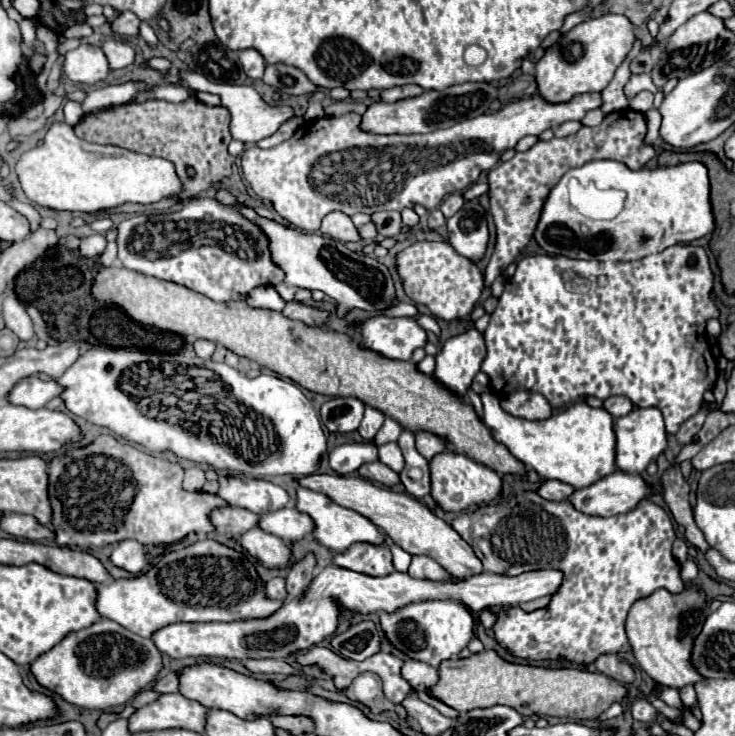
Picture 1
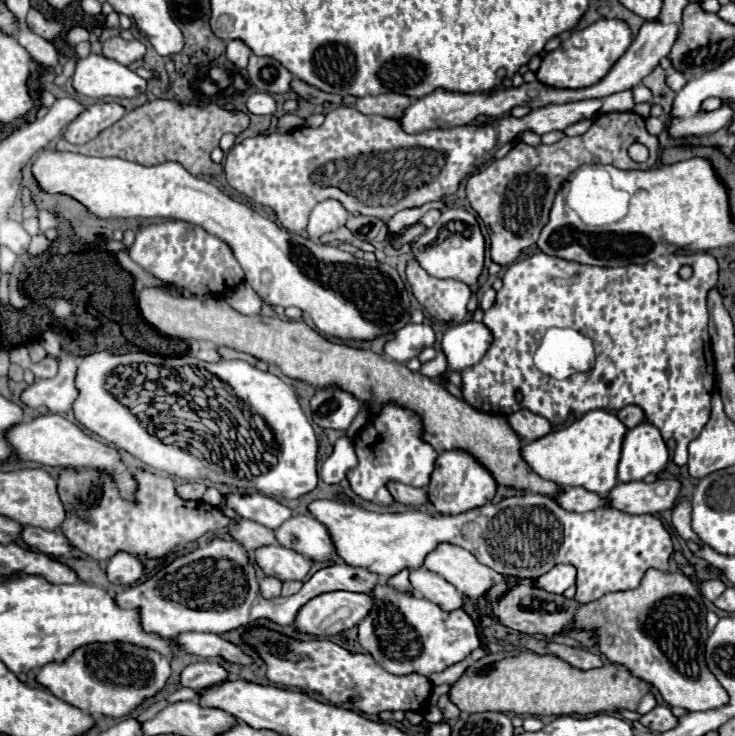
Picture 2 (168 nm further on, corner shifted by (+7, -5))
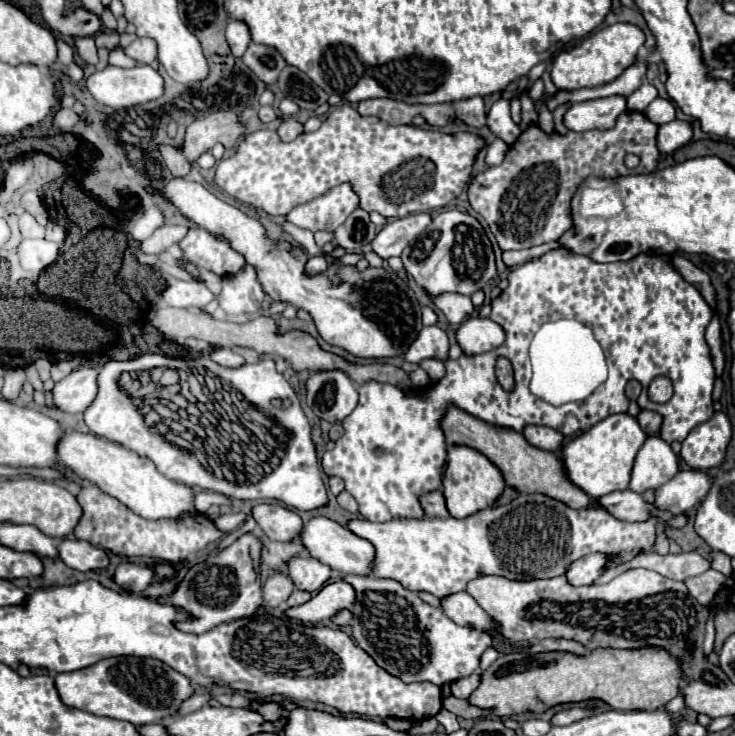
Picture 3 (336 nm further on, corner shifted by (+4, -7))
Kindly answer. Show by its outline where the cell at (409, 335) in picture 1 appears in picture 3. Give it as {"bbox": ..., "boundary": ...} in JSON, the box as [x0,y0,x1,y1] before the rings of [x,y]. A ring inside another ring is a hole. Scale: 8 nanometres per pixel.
{"bbox":[405,326,449,364],"boundary":[[[425,326],[417,340],[411,344],[411,348],[405,354],[407,362],[419,364],[425,358],[437,358],[437,360],[447,360],[449,352],[449,338],[439,326]]]}

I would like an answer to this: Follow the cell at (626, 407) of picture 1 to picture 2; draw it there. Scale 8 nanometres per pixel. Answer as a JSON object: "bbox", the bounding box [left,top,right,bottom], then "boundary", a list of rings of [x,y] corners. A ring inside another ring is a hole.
{"bbox":[616,406,644,428],"boundary":[[[624,406],[622,410],[616,412],[616,416],[620,418],[620,422],[624,422],[624,426],[634,428],[644,420],[644,412],[638,406]]]}

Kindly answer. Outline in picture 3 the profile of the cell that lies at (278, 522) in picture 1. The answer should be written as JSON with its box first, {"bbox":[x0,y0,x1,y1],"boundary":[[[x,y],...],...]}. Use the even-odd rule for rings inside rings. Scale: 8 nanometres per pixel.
{"bbox":[301,518,375,574],"boundary":[[[311,518],[301,532],[301,542],[309,550],[309,554],[323,564],[327,564],[337,574],[371,574],[371,560],[375,560],[375,546],[369,540],[355,536],[349,528],[329,520],[329,518]]]}

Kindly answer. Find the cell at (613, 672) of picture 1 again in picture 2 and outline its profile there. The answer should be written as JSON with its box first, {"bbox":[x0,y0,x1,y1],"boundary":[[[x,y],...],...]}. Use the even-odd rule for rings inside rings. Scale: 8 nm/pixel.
{"bbox":[548,644,604,670],"boundary":[[[548,644],[548,650],[554,656],[562,658],[564,662],[568,662],[570,666],[580,668],[580,670],[592,670],[592,668],[604,666],[604,662],[598,654],[588,652],[584,648],[574,648],[574,646],[564,646],[564,644]]]}

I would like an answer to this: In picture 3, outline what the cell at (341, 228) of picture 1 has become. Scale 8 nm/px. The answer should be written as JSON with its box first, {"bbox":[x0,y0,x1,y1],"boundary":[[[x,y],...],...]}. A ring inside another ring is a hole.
{"bbox":[285,184,359,232],"boundary":[[[341,184],[329,190],[321,198],[295,206],[285,216],[285,220],[295,224],[297,228],[305,228],[311,232],[317,230],[335,232],[335,228],[339,228],[357,206],[359,206],[359,196],[351,188],[351,184]]]}

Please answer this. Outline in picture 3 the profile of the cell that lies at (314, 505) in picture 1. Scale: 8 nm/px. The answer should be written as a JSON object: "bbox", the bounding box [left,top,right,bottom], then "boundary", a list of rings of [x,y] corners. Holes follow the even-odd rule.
{"bbox":[349,494,655,600],"boundary":[[[519,494],[511,504],[497,506],[497,508],[485,508],[473,516],[467,516],[463,520],[457,518],[393,518],[389,522],[369,522],[369,520],[351,520],[349,530],[357,536],[369,540],[375,550],[375,562],[373,562],[373,576],[377,578],[389,578],[397,580],[403,588],[411,592],[429,592],[443,600],[449,594],[463,592],[471,580],[483,574],[491,576],[503,576],[509,580],[537,580],[537,578],[553,578],[567,572],[567,568],[591,554],[591,552],[603,552],[609,556],[615,556],[619,562],[631,560],[637,556],[639,550],[651,548],[655,552],[655,518],[647,522],[625,522],[613,518],[607,510],[573,510],[565,506],[559,500],[553,500],[545,494]]]}

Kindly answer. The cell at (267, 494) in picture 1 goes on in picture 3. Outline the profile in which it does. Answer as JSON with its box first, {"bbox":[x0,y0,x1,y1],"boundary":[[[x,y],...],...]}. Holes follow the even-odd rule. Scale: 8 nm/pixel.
{"bbox":[253,504,303,542],"boundary":[[[259,504],[253,508],[253,518],[257,520],[261,532],[269,540],[289,542],[299,538],[303,522],[297,512],[277,506],[277,504]]]}

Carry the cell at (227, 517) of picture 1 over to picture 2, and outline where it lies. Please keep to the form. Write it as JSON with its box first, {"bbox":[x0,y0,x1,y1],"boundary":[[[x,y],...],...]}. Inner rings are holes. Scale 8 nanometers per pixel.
{"bbox":[228,518,276,552],"boundary":[[[236,518],[230,526],[228,526],[228,534],[240,542],[244,546],[244,550],[252,552],[258,546],[266,546],[266,544],[276,544],[274,532],[268,530],[266,526],[260,526],[258,522],[246,520],[246,518]]]}

